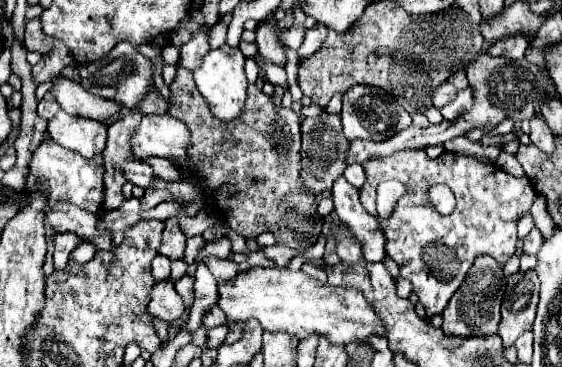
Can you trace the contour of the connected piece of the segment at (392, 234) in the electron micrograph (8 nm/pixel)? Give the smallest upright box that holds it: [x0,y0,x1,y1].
[359,150,537,316]

